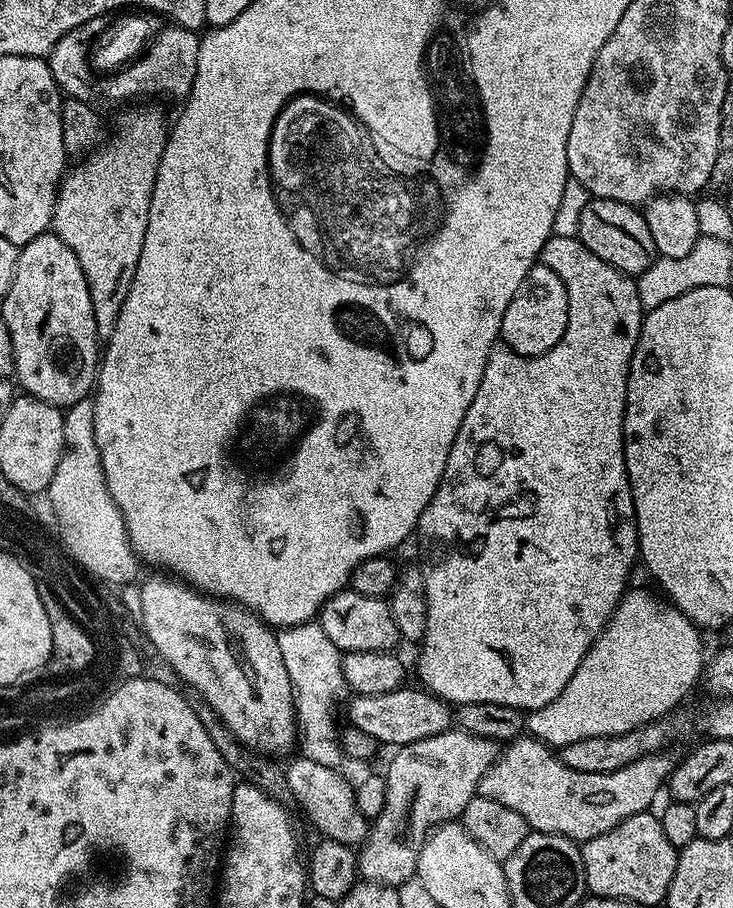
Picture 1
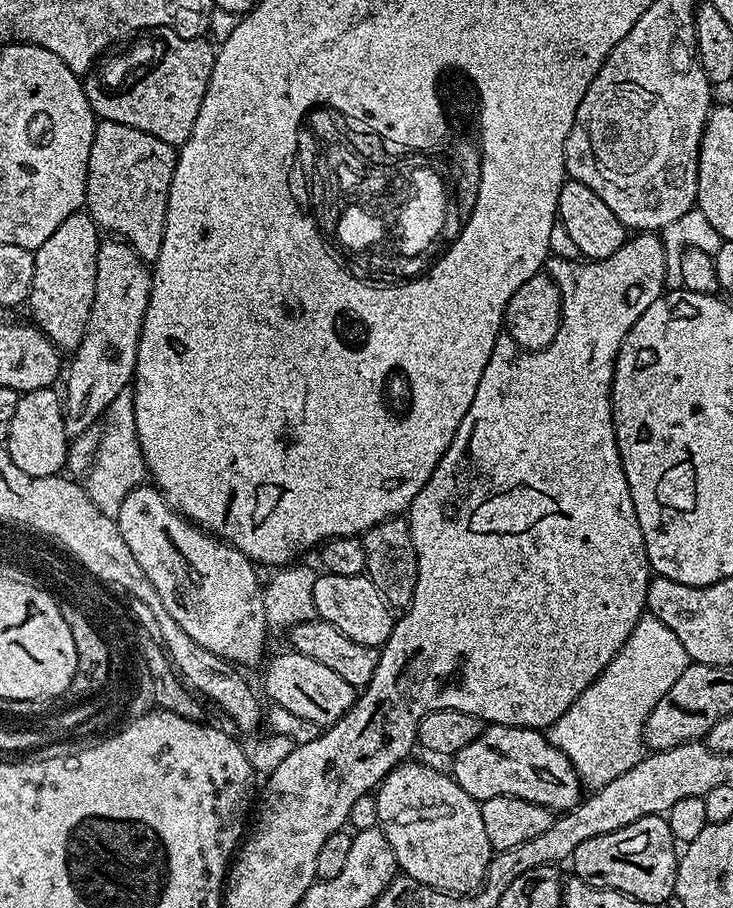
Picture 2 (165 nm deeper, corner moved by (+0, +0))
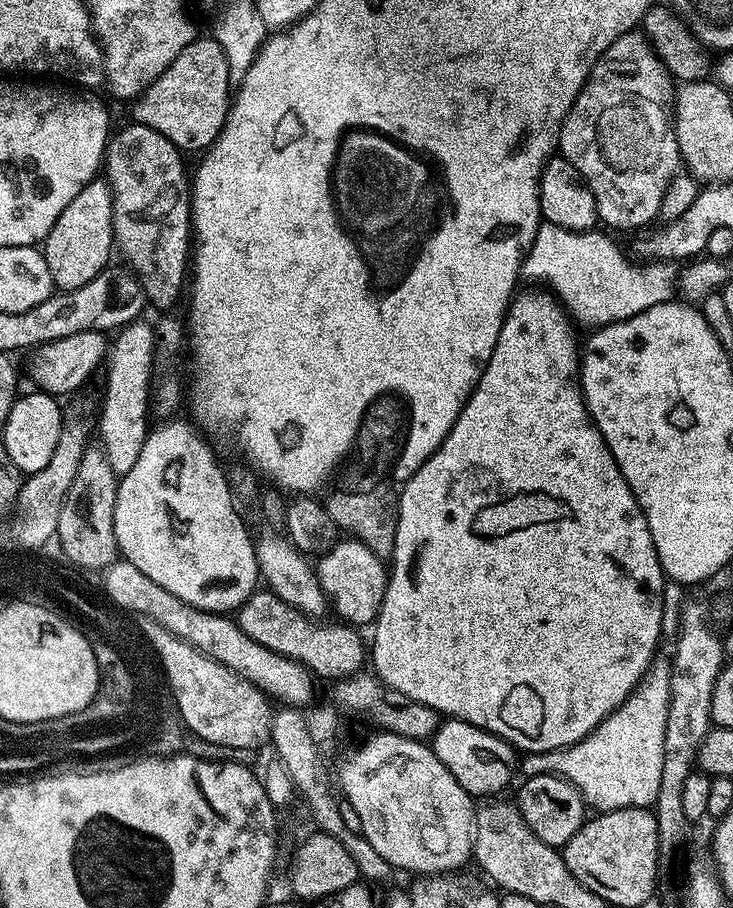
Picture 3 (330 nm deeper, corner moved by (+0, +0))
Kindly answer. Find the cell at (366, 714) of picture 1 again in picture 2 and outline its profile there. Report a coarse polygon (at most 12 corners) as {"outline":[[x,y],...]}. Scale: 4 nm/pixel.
{"outline":[[285,650],[265,667],[275,707],[327,726],[356,703],[334,670]]}

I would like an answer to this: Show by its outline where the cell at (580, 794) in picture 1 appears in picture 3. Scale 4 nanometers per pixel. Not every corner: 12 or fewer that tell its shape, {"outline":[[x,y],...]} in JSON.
{"outline":[[445,719],[432,753],[473,798],[512,780],[501,736]]}

